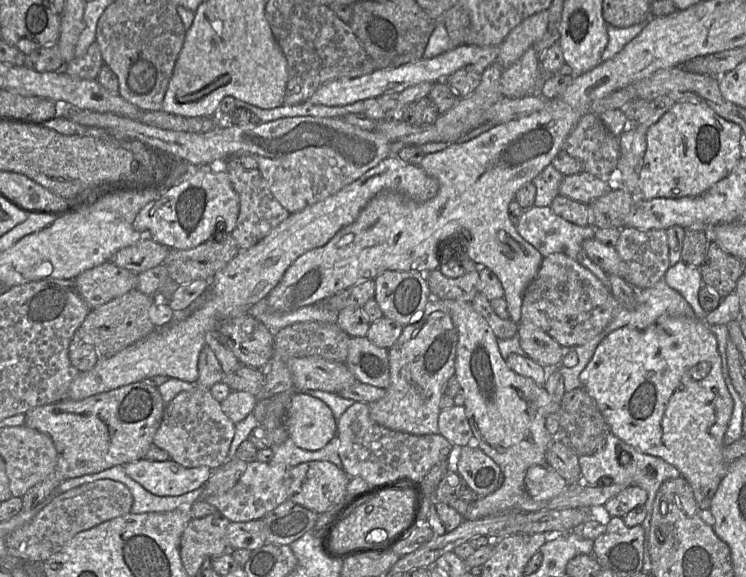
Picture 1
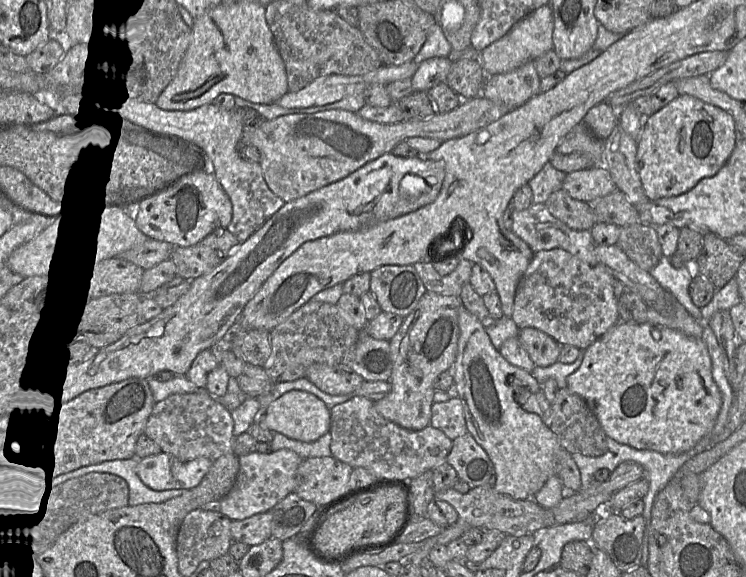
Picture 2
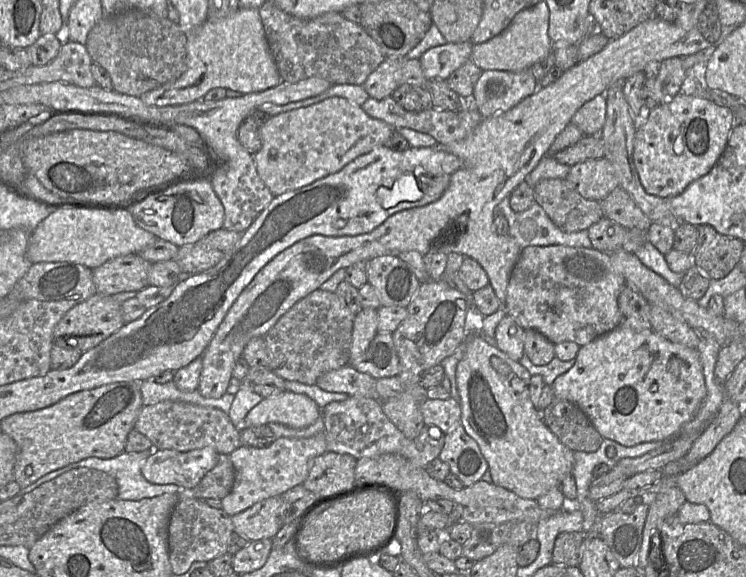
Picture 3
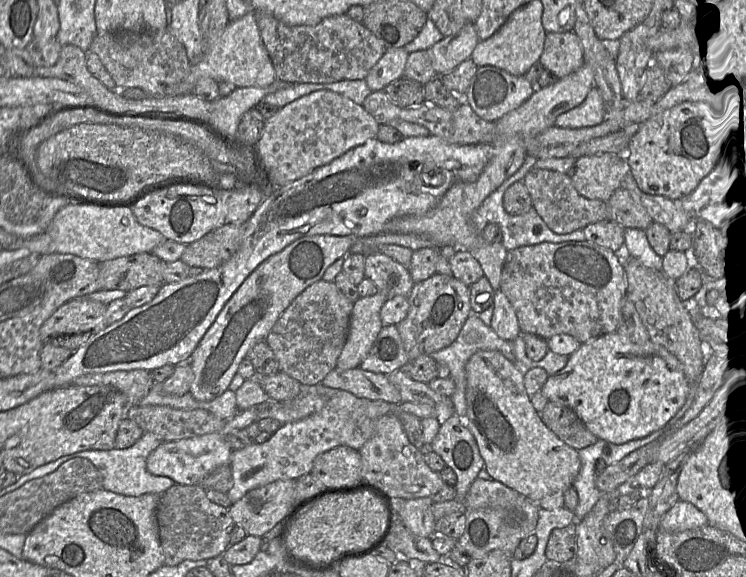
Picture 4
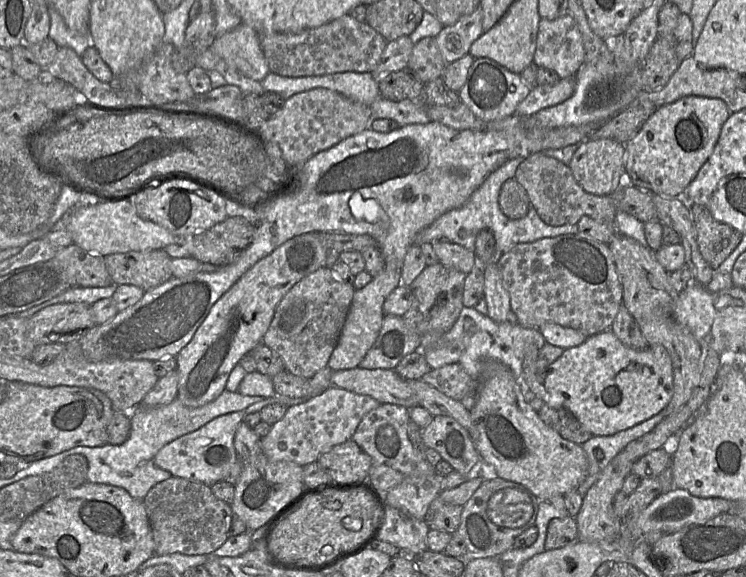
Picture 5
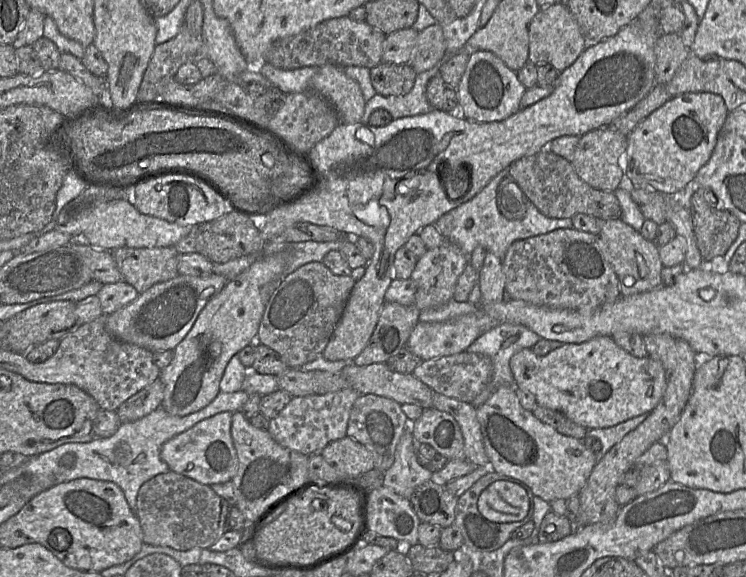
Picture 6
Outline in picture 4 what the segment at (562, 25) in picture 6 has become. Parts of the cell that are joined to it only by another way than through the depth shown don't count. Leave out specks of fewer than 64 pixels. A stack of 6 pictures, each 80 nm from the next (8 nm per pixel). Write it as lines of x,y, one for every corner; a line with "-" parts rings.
574,31
548,32
539,62
559,79
577,71
584,65
580,38

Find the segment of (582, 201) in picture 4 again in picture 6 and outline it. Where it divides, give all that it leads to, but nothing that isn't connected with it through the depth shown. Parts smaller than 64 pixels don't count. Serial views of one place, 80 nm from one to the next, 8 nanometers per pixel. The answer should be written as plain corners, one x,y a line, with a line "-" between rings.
548,148
509,165
508,176
518,184
540,213
548,218
571,219
576,214
587,214
599,220
620,218
620,204
613,192
595,189
582,181
568,160

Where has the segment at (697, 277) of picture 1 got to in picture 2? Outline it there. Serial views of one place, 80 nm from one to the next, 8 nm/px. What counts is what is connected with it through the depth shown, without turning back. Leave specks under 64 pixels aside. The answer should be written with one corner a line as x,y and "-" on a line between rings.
663,255
650,273
699,324
703,327
709,324
709,321
703,318
701,308
692,302
689,295
689,285
695,273
692,270
692,263
675,268
670,264
669,258

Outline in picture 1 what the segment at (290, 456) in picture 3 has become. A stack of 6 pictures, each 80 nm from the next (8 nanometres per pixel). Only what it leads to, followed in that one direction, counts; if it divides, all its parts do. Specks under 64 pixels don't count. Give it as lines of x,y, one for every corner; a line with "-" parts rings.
255,460
247,464
245,472
233,488
221,495
207,498
205,502
213,505
230,522
248,522
262,519
287,500
285,475
288,469
282,464

